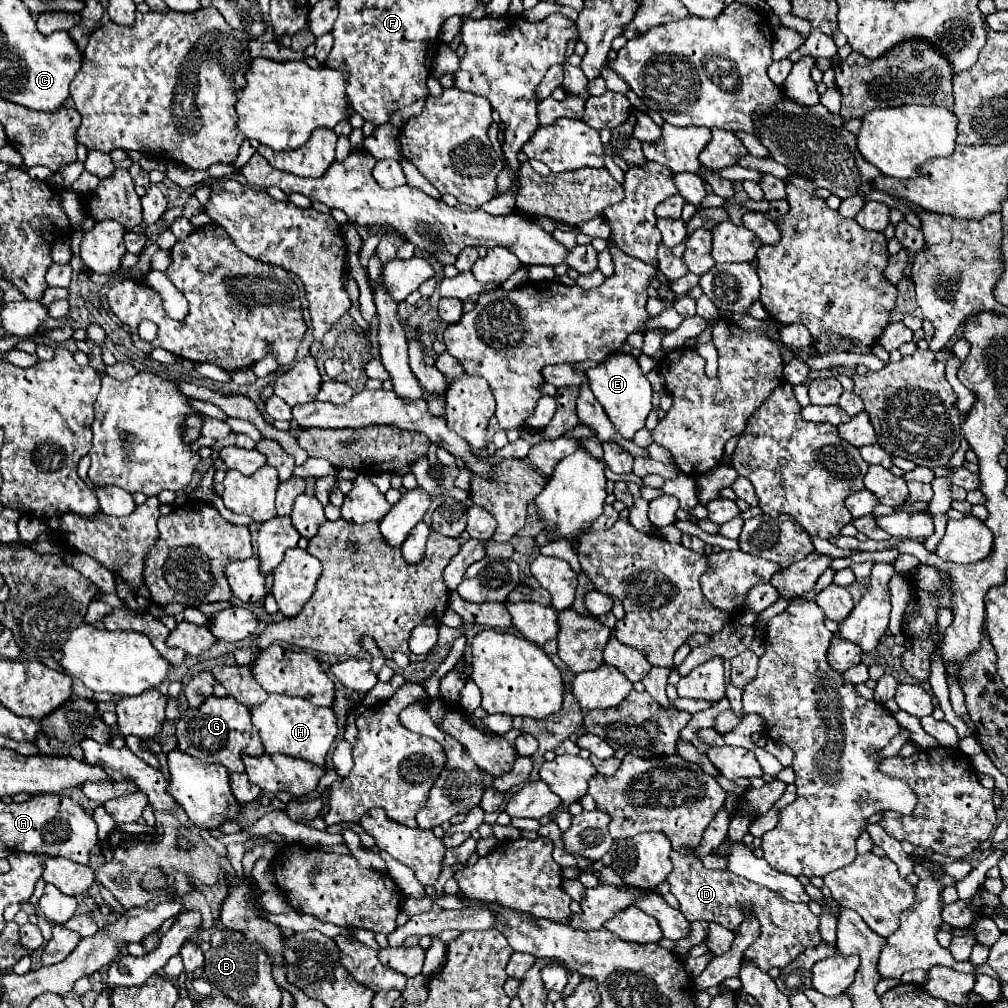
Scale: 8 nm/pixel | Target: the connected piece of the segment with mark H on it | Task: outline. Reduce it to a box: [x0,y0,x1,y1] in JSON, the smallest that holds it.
[252,695,338,767]

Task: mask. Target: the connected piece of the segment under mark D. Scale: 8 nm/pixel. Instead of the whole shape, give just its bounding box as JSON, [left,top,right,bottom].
[666,847,822,973]

